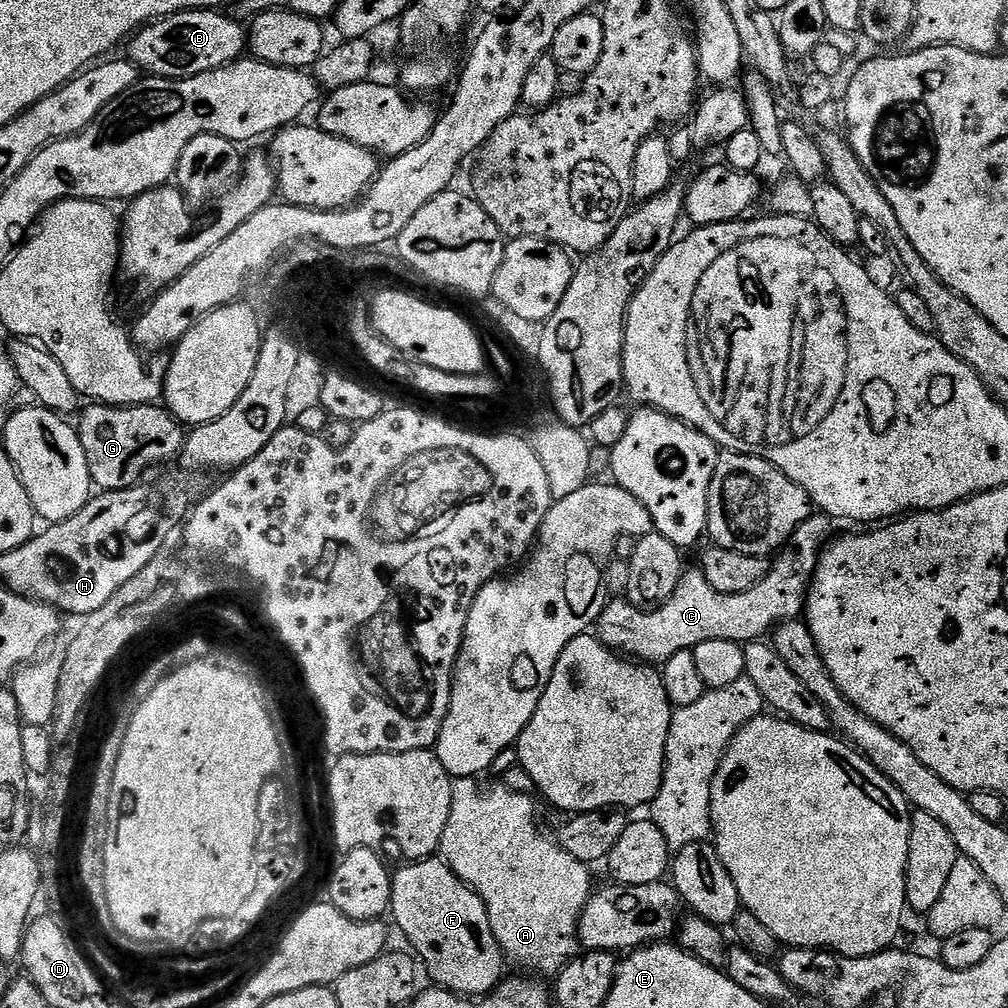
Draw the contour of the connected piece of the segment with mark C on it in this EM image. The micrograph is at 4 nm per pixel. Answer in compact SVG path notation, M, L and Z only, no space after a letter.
M823 514L808 516L806 522L802 522L802 526L798 526L798 530L794 530L791 540L784 545L779 555L771 561L768 576L762 578L762 582L758 582L742 594L722 594L718 590L714 590L714 586L710 586L710 582L706 582L703 572L688 570L681 576L672 597L666 603L651 610L636 608L627 598L612 598L612 601L609 599L600 612L599 620L594 625L595 631L607 648L611 648L625 657L647 662L652 666L663 665L664 661L674 654L687 652L702 642L733 640L736 644L744 644L767 637L777 624L795 621L803 613L808 599L808 585L811 584L812 576L816 572L820 553L824 551L834 536L832 524L834 525L833 517Z

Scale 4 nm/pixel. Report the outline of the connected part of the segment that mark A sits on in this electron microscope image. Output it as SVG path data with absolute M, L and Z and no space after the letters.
M476 778L453 779L452 809L439 851L454 874L482 898L486 914L490 914L494 938L498 938L505 957L524 968L555 974L578 952L580 915L594 891L589 865L574 859L536 825L536 804L526 793L515 792L504 784L483 788L480 782Z

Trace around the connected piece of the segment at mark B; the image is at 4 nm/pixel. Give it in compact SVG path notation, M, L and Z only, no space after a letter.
M193 10L166 16L144 25L127 41L127 59L137 69L146 71L156 78L185 80L210 70L234 64L246 52L246 28L235 24L220 10Z

